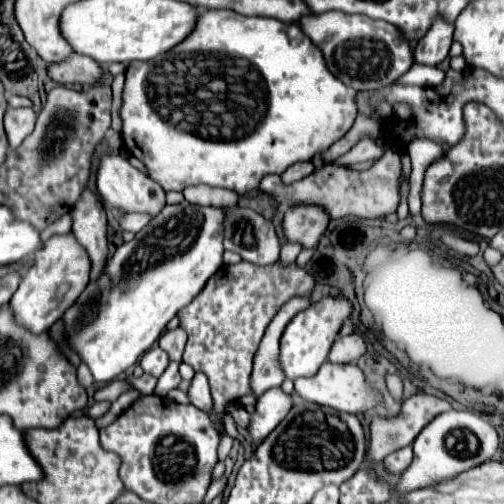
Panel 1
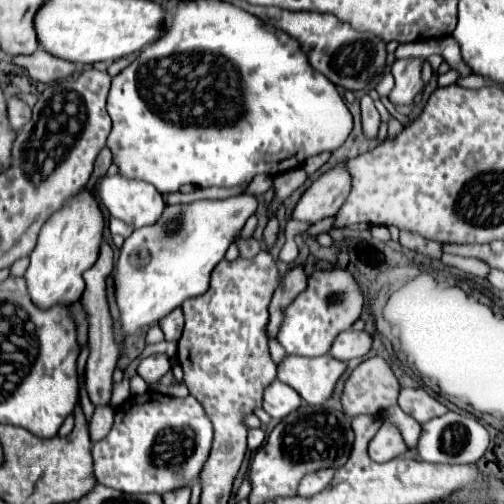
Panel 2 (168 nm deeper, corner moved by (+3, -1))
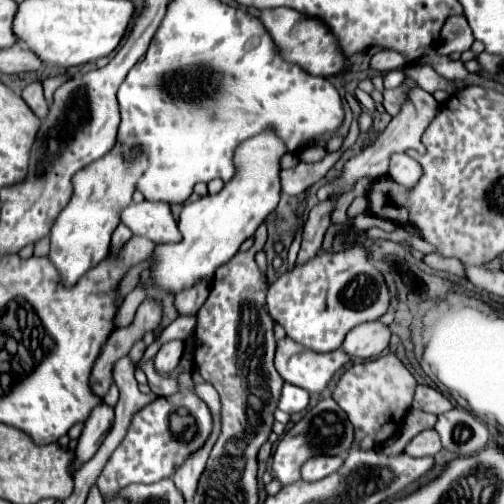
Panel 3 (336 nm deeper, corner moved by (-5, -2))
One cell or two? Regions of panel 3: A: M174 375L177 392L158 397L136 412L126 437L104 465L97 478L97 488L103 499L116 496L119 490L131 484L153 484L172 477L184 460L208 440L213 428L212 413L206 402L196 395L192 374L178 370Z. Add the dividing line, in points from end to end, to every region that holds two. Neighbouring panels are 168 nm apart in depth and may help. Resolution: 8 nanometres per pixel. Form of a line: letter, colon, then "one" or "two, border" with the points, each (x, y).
A: one

